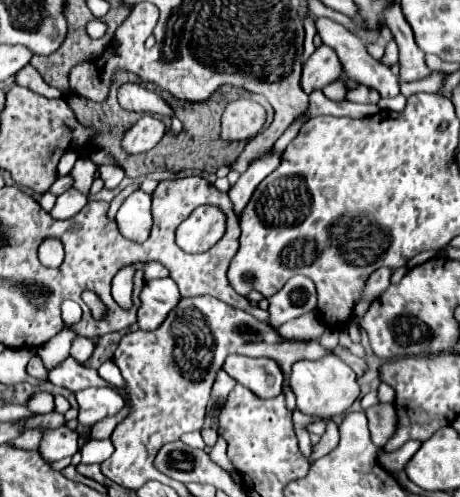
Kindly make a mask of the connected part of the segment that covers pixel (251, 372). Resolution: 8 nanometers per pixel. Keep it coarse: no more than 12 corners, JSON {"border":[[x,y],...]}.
{"border":[[229,356],[223,368],[261,398],[283,392],[271,358]]}

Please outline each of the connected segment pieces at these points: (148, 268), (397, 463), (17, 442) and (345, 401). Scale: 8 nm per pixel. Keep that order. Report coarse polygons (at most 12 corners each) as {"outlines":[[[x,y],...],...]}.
{"outlines":[[[157,262],[141,264],[145,280],[169,276]],[[409,440],[395,452],[385,452],[379,464],[387,472],[401,472],[421,442]],[[43,426],[25,428],[9,444],[23,450],[37,450]],[[335,354],[293,364],[297,410],[331,420],[361,392]]]}

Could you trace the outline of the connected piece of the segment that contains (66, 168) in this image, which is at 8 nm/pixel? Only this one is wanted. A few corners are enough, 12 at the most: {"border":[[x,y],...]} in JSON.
{"border":[[65,152],[56,168],[58,177],[69,175],[78,157]]}

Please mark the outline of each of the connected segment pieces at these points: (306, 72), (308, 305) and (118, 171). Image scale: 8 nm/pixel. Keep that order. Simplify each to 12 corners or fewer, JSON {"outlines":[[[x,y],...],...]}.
{"outlines":[[[321,44],[303,66],[309,94],[343,76],[333,48]],[[293,276],[269,298],[269,324],[299,318],[317,306],[313,280]],[[99,166],[105,188],[113,190],[123,180],[123,168]]]}

